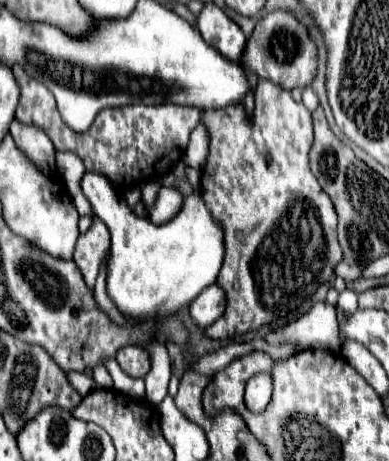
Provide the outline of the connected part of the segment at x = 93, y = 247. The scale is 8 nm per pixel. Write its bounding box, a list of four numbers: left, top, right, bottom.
[73,218,109,288]

